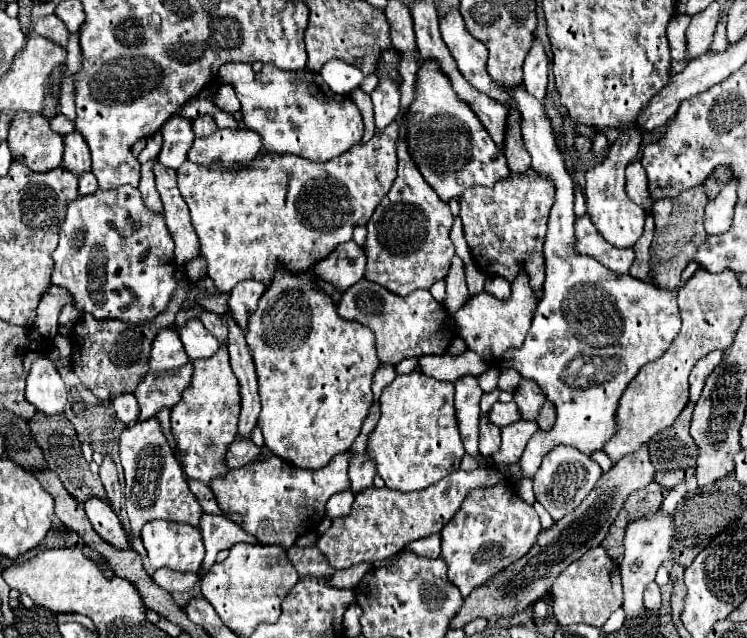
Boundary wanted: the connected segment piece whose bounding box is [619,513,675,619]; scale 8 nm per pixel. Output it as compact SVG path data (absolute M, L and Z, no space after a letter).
M655 513L647 519L637 519L627 525L627 535L625 535L625 559L619 563L621 577L623 577L623 611L625 619L639 615L643 609L643 591L647 583L655 579L655 573L661 563L671 559L671 543L673 543L673 523L669 515Z

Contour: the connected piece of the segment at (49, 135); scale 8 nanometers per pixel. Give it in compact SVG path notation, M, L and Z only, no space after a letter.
M21 113L21 117L13 121L13 129L9 129L7 143L13 159L21 161L35 173L45 173L63 165L63 137L55 133L49 127L49 119L39 113L33 117Z

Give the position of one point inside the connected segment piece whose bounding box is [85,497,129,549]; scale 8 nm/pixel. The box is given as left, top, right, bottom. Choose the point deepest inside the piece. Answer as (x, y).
(105, 522)

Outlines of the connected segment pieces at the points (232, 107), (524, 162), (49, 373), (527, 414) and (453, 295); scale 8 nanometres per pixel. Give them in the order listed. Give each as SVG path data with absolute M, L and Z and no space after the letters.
M221 85L219 91L217 91L217 95L213 97L213 101L215 101L215 105L217 105L221 111L225 111L225 113L229 113L229 115L237 113L239 107L241 107L231 85Z
M509 111L509 133L505 137L505 149L503 149L509 167L515 173L525 173L531 169L531 155L527 153L521 137L521 115L517 111Z
M35 359L27 375L27 401L45 415L63 413L67 391L51 359Z
M521 379L519 387L513 393L513 401L519 407L519 413L525 421L537 421L541 405L545 403L545 393L533 379Z
M455 255L451 269L445 277L447 281L447 297L443 301L443 305L449 309L449 313L455 313L467 299L469 299L469 291L465 285L465 271L463 271L463 261Z

